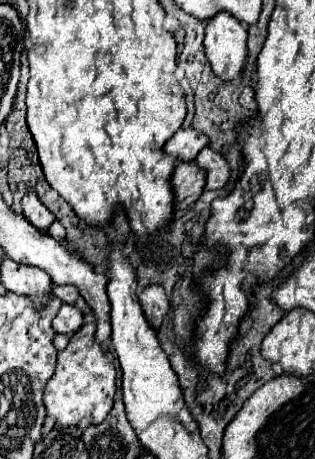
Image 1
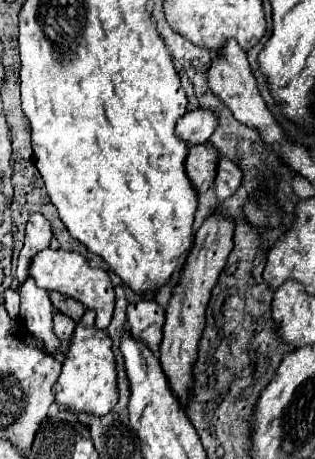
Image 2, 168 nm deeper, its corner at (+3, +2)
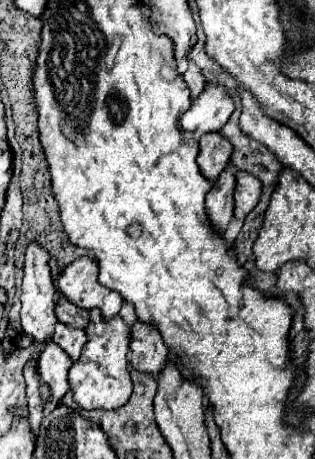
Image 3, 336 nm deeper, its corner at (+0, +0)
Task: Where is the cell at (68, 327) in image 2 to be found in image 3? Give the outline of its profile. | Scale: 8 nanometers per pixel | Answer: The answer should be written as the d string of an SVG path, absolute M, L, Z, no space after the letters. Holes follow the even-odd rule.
M62 322L56 324L56 332L54 332L54 342L64 348L72 360L76 360L82 352L82 346L86 344L86 332L80 328L68 328Z

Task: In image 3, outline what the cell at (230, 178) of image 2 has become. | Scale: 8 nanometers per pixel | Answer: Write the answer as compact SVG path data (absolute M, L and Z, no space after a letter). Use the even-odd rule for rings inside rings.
M236 172L236 190L234 190L234 216L244 220L246 214L258 204L262 190L262 182L248 174L248 172Z

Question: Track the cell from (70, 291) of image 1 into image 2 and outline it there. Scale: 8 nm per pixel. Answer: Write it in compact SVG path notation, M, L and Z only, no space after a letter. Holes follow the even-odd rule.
M51 292L51 304L53 304L53 308L57 312L73 318L75 322L79 322L81 316L83 316L83 312L85 312L85 308L81 306L81 302L77 302L73 298L67 298L67 296L59 294L59 292Z

